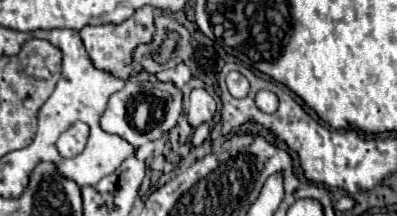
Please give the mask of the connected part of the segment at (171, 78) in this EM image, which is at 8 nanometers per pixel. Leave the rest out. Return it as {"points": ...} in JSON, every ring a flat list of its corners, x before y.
{"points":[[180,64,172,70,164,70,162,74,158,74,158,80,172,82,176,88,184,88,184,84,190,82,190,68,186,64]]}

